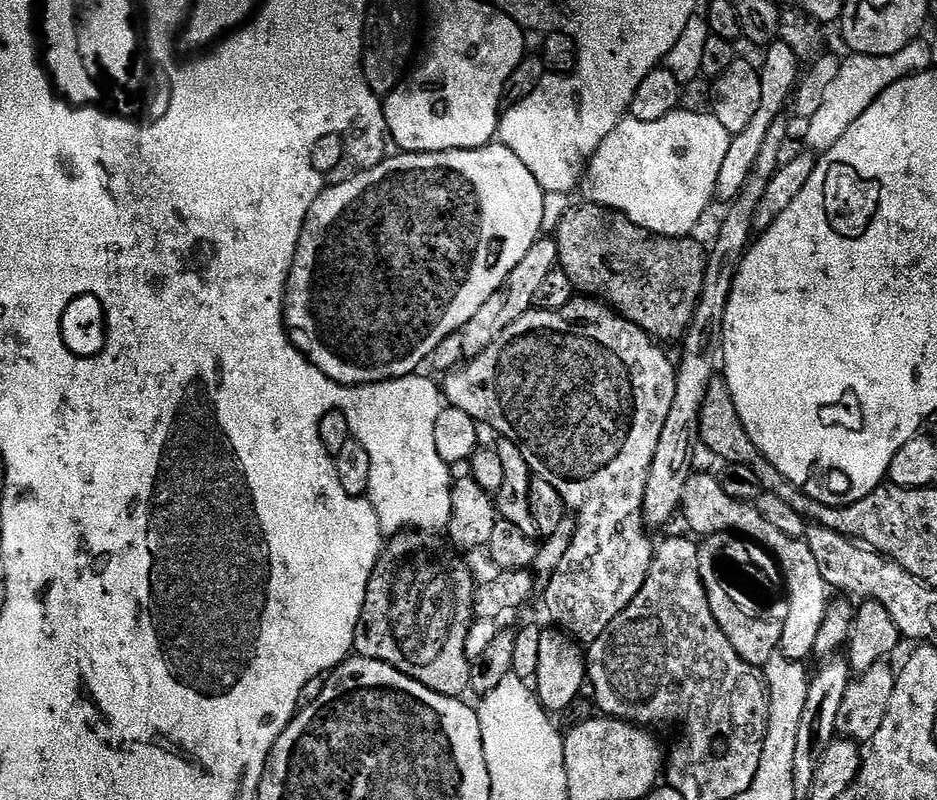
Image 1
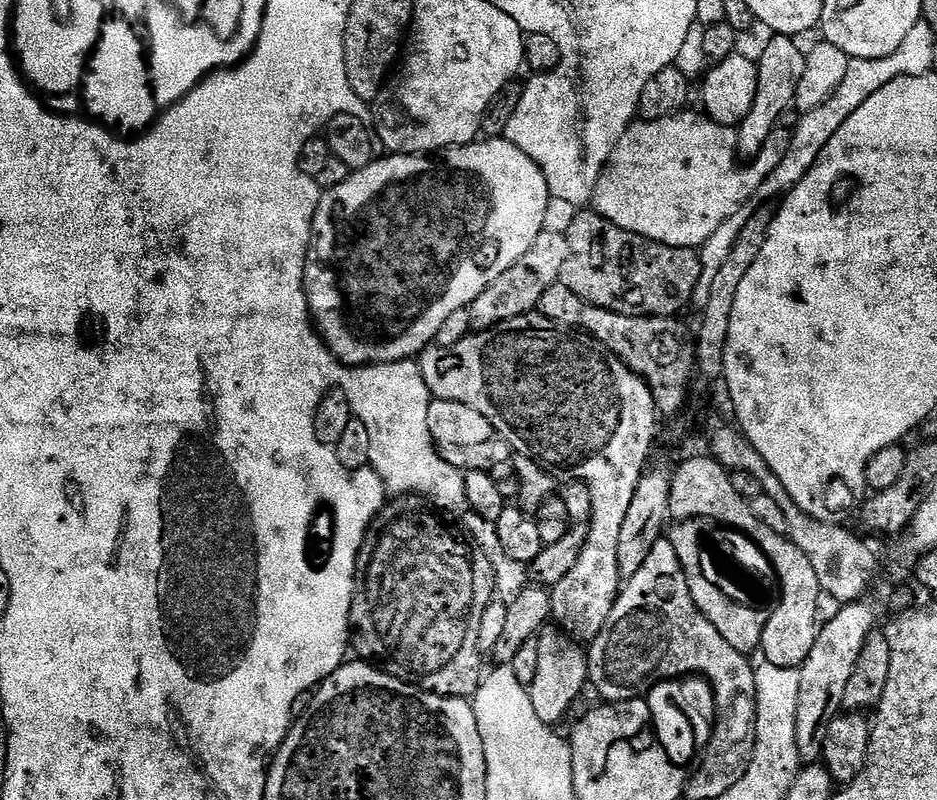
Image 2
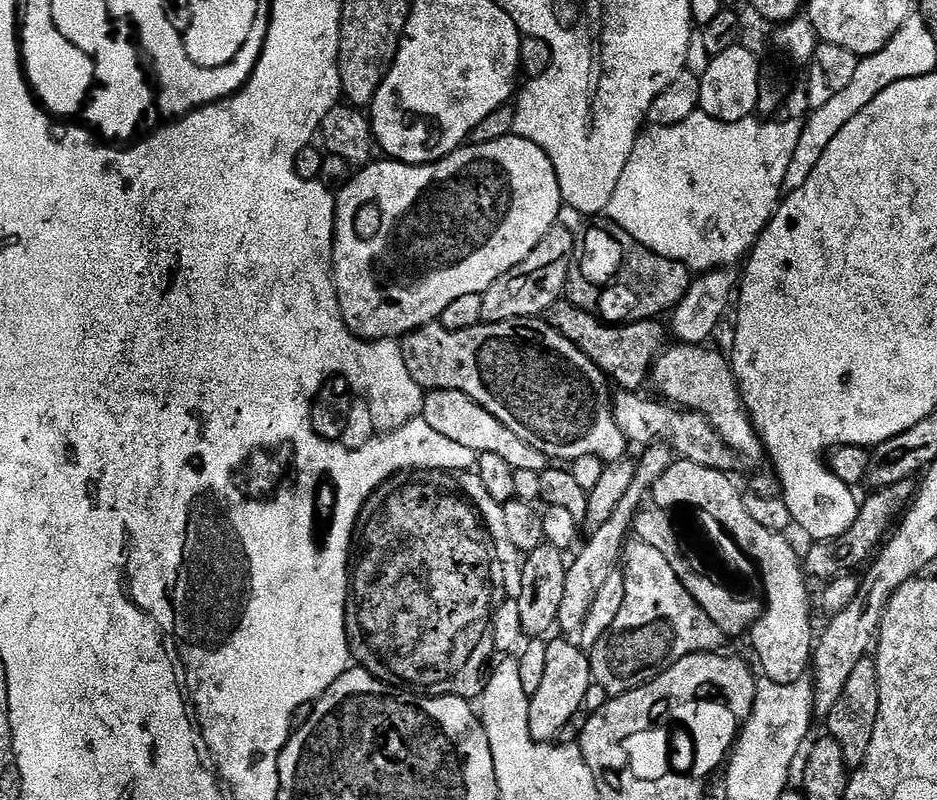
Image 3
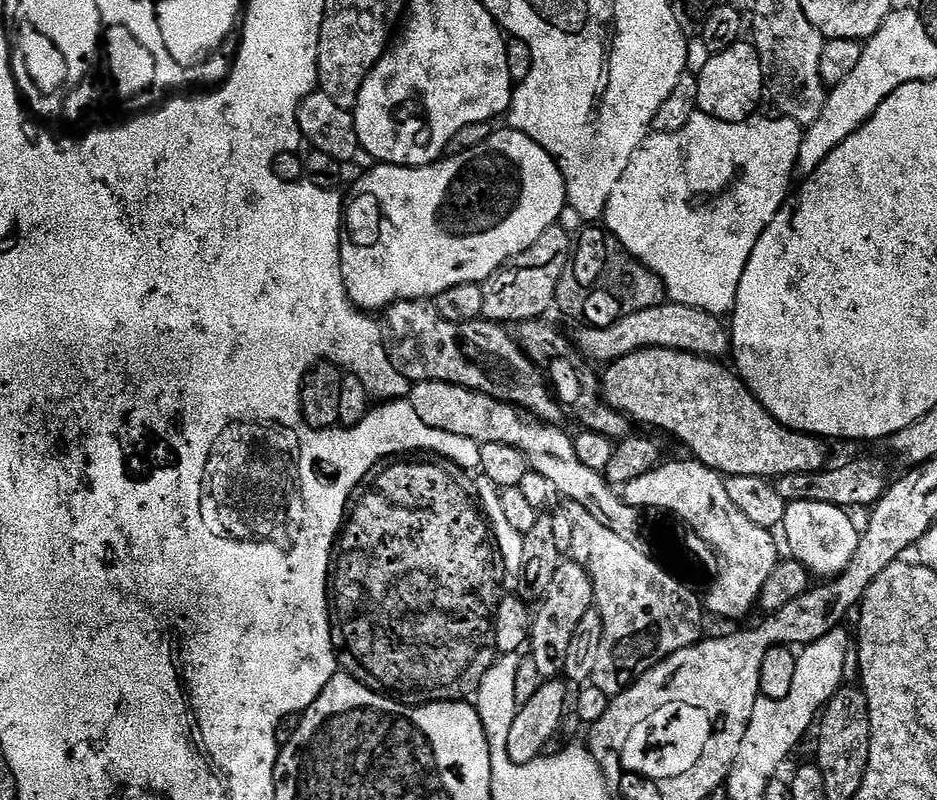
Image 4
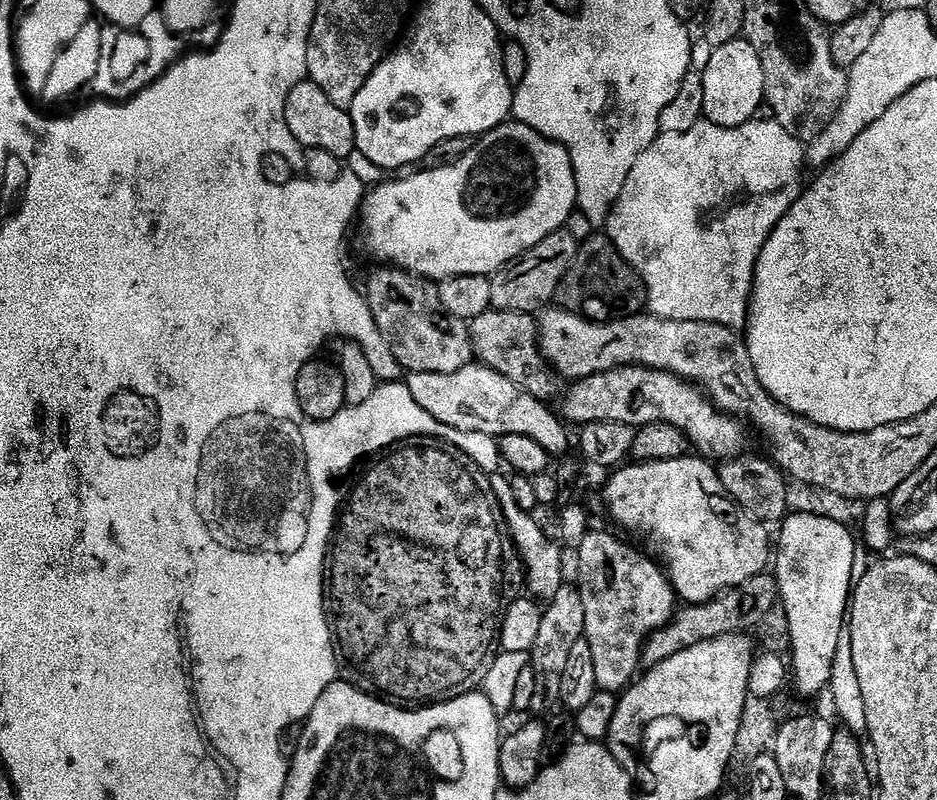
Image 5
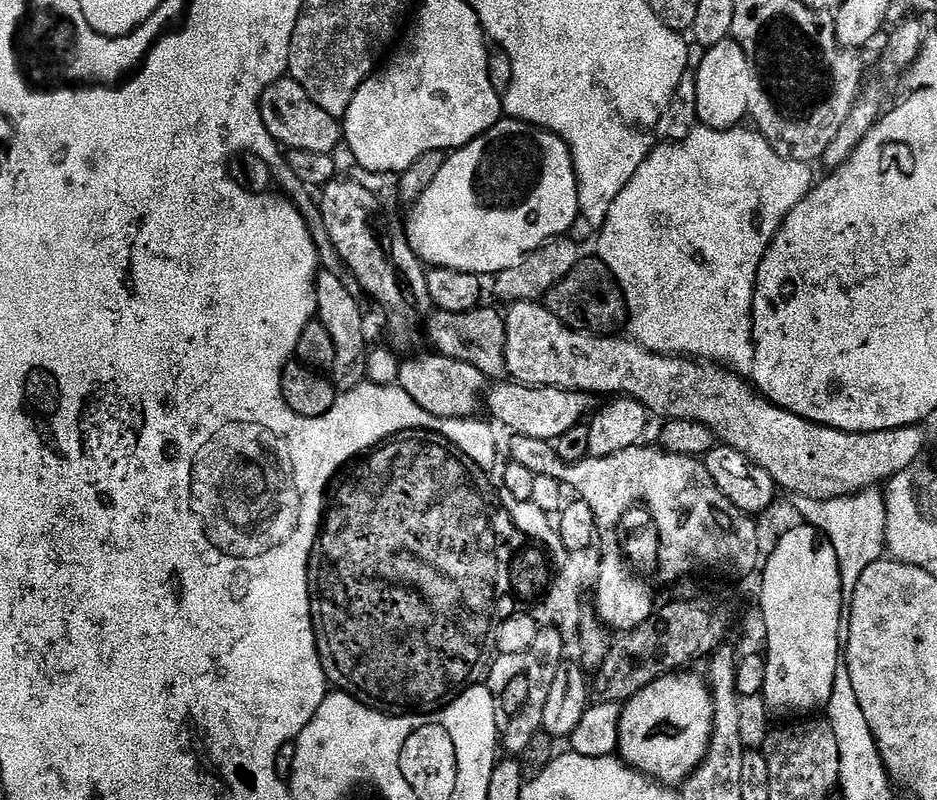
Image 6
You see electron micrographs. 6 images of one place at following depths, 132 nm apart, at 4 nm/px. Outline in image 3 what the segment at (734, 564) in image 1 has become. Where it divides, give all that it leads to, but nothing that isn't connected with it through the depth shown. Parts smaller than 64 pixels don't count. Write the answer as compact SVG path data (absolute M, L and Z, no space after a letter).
M655 506L649 509L649 512L641 510L636 514L635 539L646 546L654 546L654 550L658 550L658 554L670 562L670 570L678 574L678 582L686 586L694 602L698 602L701 610L724 631L725 637L740 636L743 632L745 635L766 607L761 585L743 580L732 569L727 554L702 529L692 524L679 524L669 509Z

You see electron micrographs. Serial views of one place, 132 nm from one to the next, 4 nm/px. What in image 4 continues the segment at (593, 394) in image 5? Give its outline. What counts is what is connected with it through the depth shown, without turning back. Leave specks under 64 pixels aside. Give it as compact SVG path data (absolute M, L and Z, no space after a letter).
M639 348L637 352L626 354L622 358L611 361L607 365L608 368L604 372L604 380L602 379L602 395L604 401L612 408L617 408L619 412L631 418L633 421L641 420L644 424L649 424L652 428L661 428L664 432L673 432L686 447L689 448L691 455L700 463L708 468L713 468L715 472L723 474L725 477L741 476L742 474L750 474L751 476L767 476L769 478L777 478L786 474L802 474L803 472L822 471L829 463L828 448L823 439L819 436L809 436L806 432L795 432L792 428L787 428L784 424L779 424L775 418L768 413L758 402L758 398L749 389L747 384L740 379L739 375L731 367L730 369L724 365L719 359L711 356L695 356L690 352L682 350L672 350L670 348Z

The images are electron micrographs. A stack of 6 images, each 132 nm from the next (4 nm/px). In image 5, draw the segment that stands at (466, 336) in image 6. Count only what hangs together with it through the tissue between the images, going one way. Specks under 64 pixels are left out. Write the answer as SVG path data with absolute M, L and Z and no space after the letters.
M489 310L470 321L472 350L479 363L492 368L498 374L510 378L519 388L537 396L539 400L552 402L562 392L561 377L550 367L540 353L540 330L535 315L527 312L498 312Z

